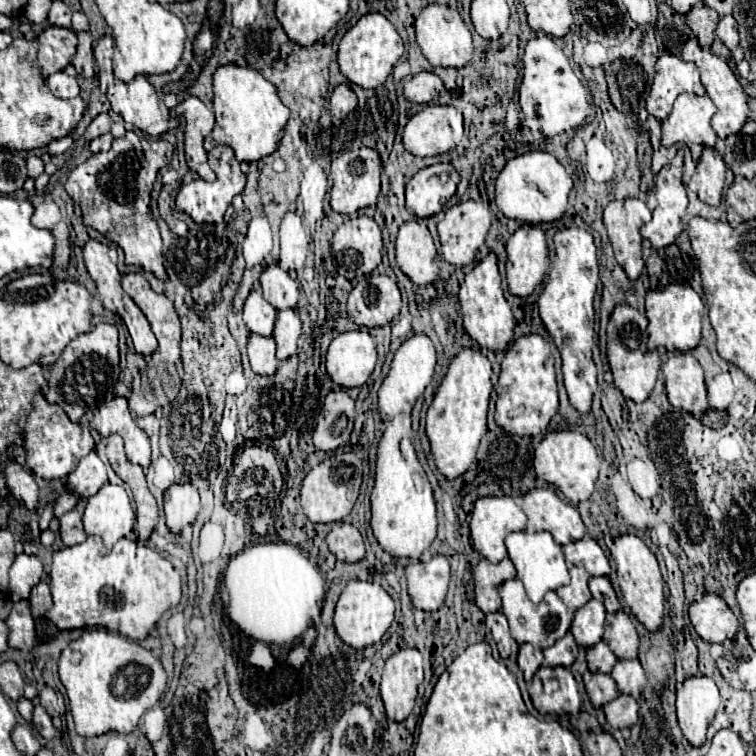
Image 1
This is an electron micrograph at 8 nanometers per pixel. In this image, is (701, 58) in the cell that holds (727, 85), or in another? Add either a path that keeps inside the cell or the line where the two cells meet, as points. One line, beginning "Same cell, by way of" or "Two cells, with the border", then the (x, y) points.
Same cell, by way of (718, 68)

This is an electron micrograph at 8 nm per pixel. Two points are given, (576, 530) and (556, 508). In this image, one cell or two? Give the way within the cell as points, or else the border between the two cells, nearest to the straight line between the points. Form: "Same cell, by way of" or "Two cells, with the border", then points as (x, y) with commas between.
Same cell, by way of (558, 521)

